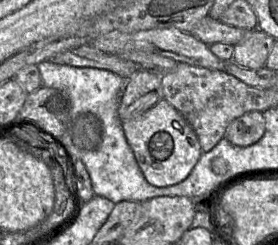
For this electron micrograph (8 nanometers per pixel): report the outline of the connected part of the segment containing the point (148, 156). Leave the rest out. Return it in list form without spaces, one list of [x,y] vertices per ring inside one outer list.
[[[165,99],[139,117],[122,121],[122,128],[145,179],[155,187],[168,187],[185,180],[203,153],[193,128]]]

